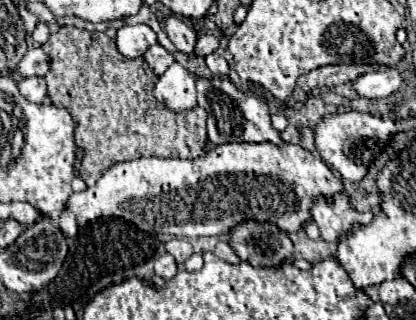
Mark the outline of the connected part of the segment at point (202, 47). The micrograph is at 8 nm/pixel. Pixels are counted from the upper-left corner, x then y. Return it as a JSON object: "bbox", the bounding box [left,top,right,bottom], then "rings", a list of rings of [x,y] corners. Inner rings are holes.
{"bbox":[194,35,220,57],"rings":[[[204,35],[204,37],[198,39],[194,51],[196,51],[196,55],[206,57],[206,55],[214,53],[214,51],[218,49],[218,45],[220,45],[220,39],[218,39],[218,37],[214,37],[214,35]]]}

